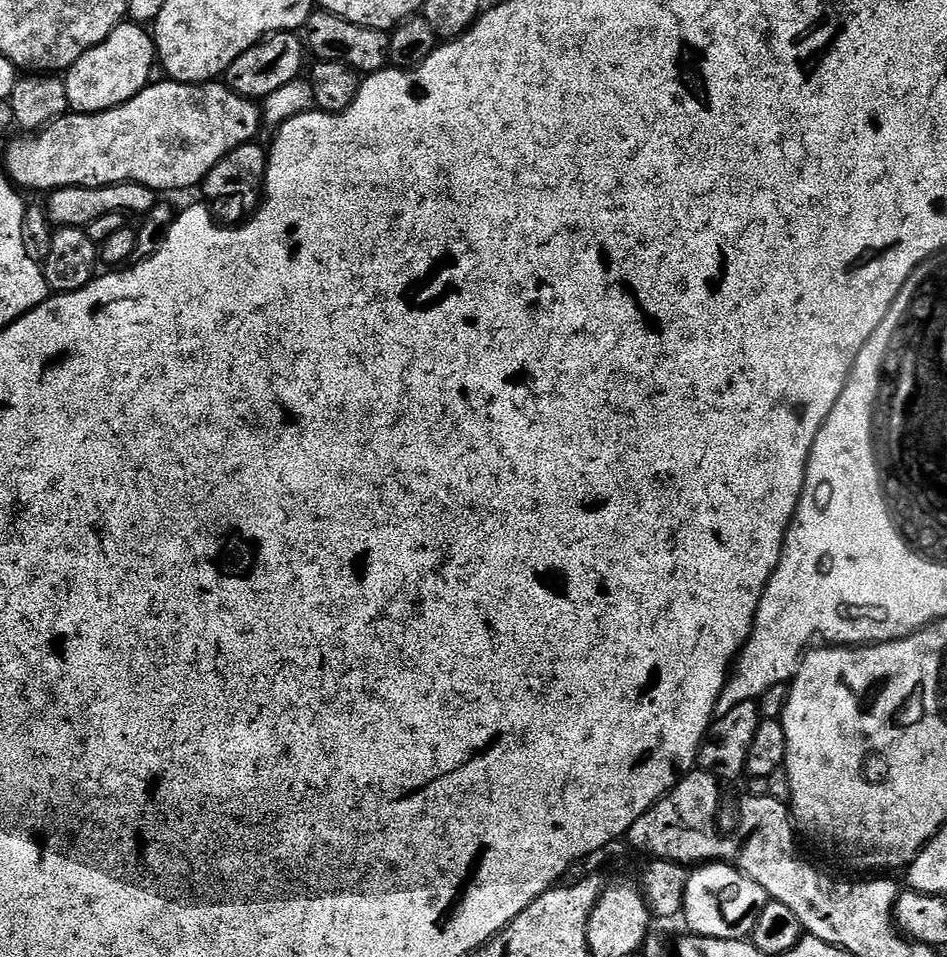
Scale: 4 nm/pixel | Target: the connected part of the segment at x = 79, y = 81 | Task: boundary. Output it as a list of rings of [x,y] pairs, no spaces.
[[[125,22],[106,37],[98,46],[86,50],[78,62],[74,62],[64,76],[68,106],[73,113],[91,114],[105,112],[124,104],[147,88],[151,68],[157,63],[156,41],[143,32],[136,22]]]

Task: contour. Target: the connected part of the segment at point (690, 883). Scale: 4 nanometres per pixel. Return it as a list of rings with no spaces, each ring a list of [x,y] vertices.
[[[705,862],[689,871],[682,920],[688,923],[687,931],[697,936],[747,940],[769,899],[754,878],[739,872],[733,864]]]

